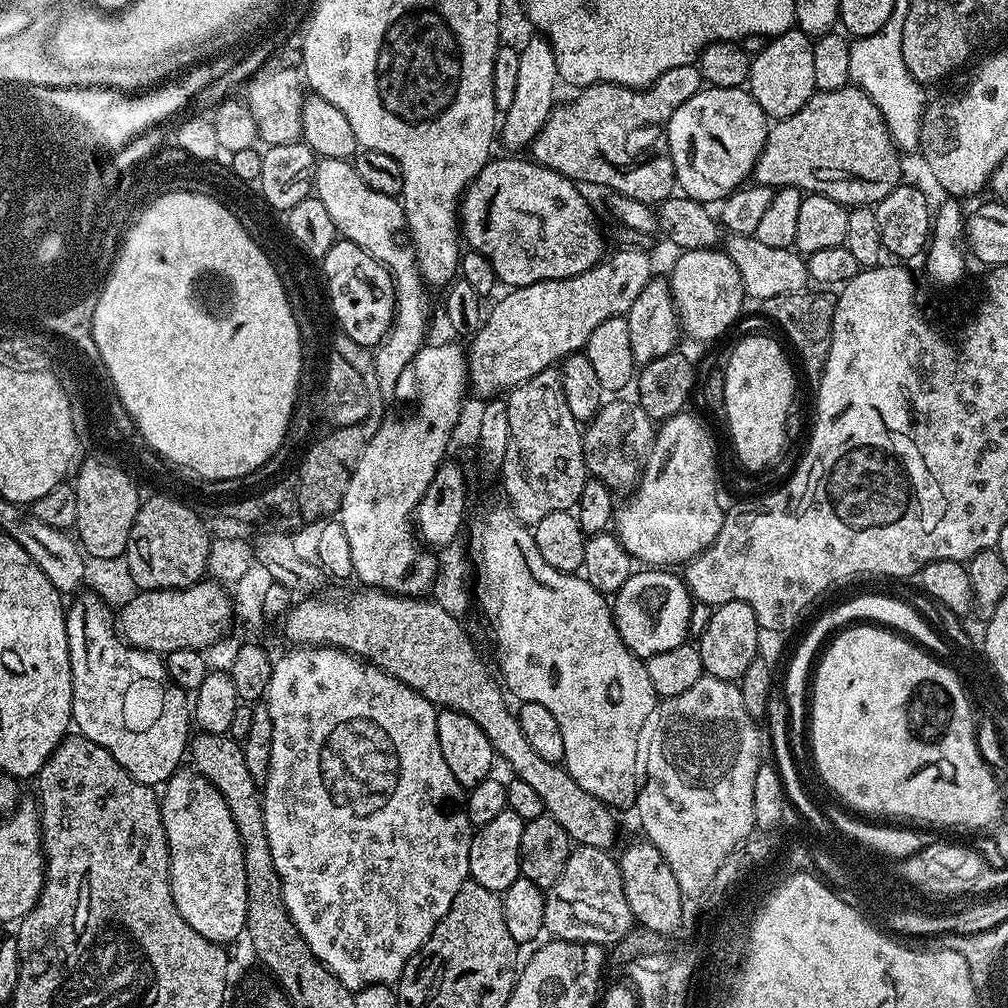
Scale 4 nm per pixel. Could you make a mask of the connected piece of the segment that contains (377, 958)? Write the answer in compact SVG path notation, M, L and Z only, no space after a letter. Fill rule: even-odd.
M296 646L288 651L292 652L286 653L281 660L277 659L273 663L272 673L270 674L270 686L268 687L266 703L270 710L270 722L274 726L274 742L270 750L270 770L268 771L266 782L262 785L266 838L270 842L270 854L274 857L274 870L278 870L278 878L282 882L284 905L294 922L294 926L298 926L298 930L302 934L306 946L310 946L312 953L335 974L338 982L342 982L342 986L353 990L359 990L371 984L387 984L392 986L399 980L406 962L421 948L426 942L426 938L430 938L434 926L438 926L438 922L446 914L446 910L450 910L450 902L454 902L454 894L458 894L458 890L463 886L465 880L469 879L470 842L474 835L474 829L472 823L468 821L468 815L464 809L466 790L457 782L454 774L450 774L450 766L446 766L446 758L442 758L442 746L438 746L438 734L436 733L437 709L426 698L422 698L422 694L418 694L410 686L403 684L401 680L396 680L390 674L386 674L381 668L375 668L367 660L361 660L360 657L353 656L350 652L344 652L340 648Z

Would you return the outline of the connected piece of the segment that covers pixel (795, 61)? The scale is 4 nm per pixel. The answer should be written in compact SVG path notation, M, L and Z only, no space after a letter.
M797 27L769 39L768 45L757 56L751 57L746 85L752 97L762 106L765 116L773 121L784 120L790 114L798 114L802 106L818 91L814 82L813 37Z

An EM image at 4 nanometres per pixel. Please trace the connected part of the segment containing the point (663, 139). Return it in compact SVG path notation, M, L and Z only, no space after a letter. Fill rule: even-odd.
M696 64L674 66L674 70L666 70L666 74L659 76L647 88L627 88L621 84L589 84L587 88L579 89L575 93L577 96L569 104L561 103L553 107L548 121L531 142L531 159L542 167L560 172L577 182L592 179L596 184L605 184L613 193L659 206L678 188L666 135L668 123L674 110L678 110L682 102L690 102L690 98L694 98L694 94L698 94L703 87L704 75Z

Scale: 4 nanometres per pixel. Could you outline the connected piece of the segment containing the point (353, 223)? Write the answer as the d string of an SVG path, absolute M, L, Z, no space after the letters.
M321 159L316 166L316 182L314 194L326 206L330 218L334 218L337 233L343 239L354 242L366 250L378 262L386 265L392 273L392 281L396 283L396 317L392 319L392 328L386 338L378 345L374 352L376 362L375 379L388 390L395 389L398 378L402 378L402 370L406 370L410 350L423 348L426 343L424 331L428 328L428 295L429 289L420 277L420 267L416 261L416 251L412 249L412 235L408 233L408 223L404 217L404 205L397 197L378 194L378 190L370 190L362 178L358 178L355 167L348 160Z

